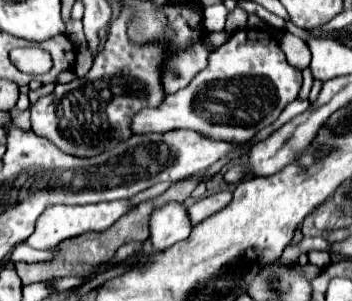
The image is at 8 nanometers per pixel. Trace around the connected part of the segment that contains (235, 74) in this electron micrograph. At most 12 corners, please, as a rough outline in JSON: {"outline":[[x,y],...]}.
{"outline":[[241,29],[133,133],[241,143],[297,99],[275,35]]}

